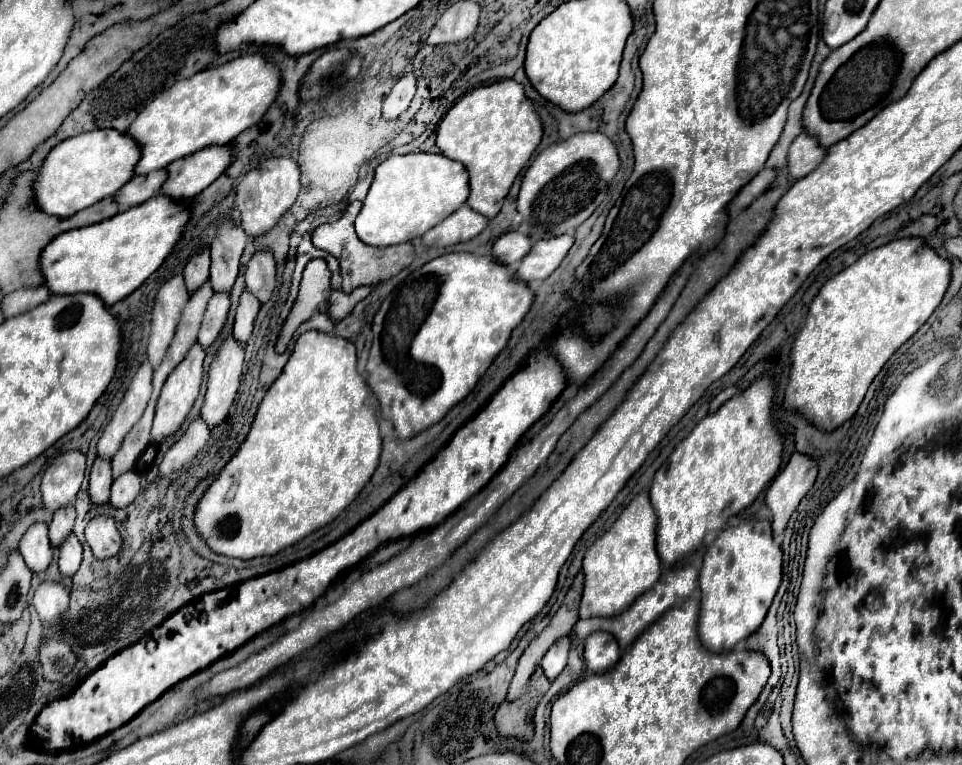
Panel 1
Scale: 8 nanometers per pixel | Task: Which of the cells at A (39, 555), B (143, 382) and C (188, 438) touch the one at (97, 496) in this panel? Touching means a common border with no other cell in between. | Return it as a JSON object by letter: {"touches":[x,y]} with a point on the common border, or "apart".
{"A":"apart","B":{"touches":[104,456]},"C":"apart"}

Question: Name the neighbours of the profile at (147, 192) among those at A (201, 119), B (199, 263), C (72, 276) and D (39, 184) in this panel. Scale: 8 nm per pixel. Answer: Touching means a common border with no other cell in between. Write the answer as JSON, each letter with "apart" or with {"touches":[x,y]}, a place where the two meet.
{"A":{"touches":[149,173]},"B":"apart","C":{"touches":[138,204]},"D":{"touches":[122,185]}}

